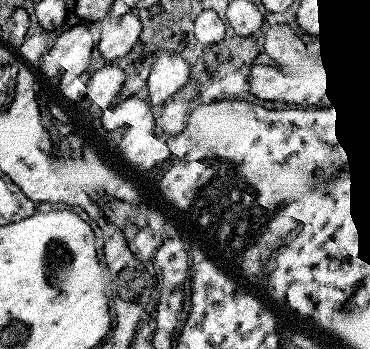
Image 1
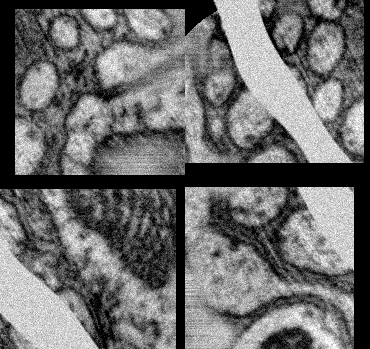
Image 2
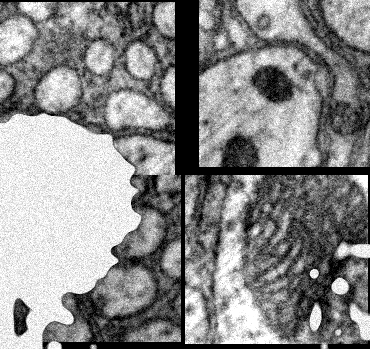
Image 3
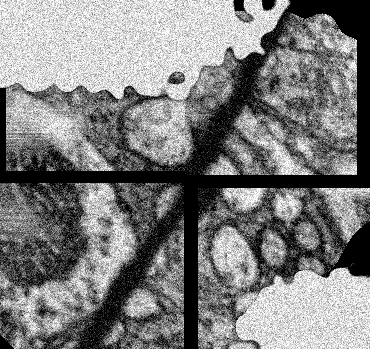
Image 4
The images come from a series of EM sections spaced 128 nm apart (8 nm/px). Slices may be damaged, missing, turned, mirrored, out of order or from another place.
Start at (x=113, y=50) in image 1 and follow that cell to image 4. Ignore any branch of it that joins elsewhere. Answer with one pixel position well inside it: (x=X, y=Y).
(x=232, y=253)

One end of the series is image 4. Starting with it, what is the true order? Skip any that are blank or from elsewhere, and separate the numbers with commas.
4, 3, 2, 1

